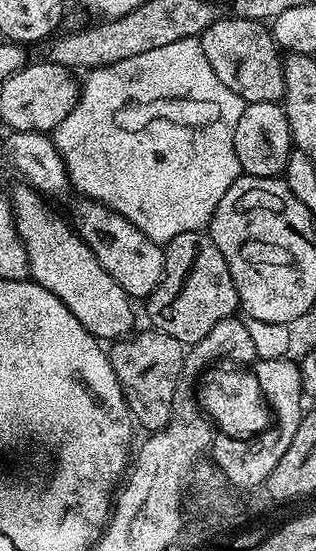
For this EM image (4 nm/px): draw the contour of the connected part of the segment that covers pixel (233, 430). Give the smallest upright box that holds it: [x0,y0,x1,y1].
[196,367,272,439]

